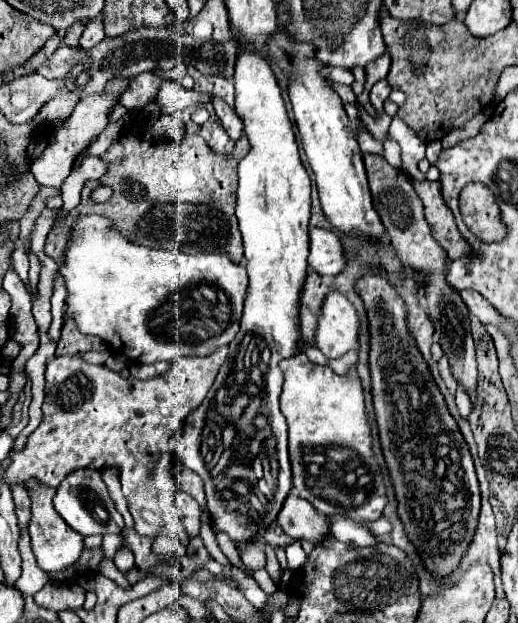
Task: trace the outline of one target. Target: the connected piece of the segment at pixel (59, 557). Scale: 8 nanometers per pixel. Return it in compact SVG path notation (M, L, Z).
M36 487L36 491L32 491L32 519L28 525L28 533L32 539L32 551L36 555L36 561L38 561L40 569L44 569L48 573L66 571L80 557L80 551L84 549L82 535L72 531L72 527L68 527L64 523L64 519L60 519L60 515L56 515L56 511L52 507L54 493L56 491L48 489L48 487Z

